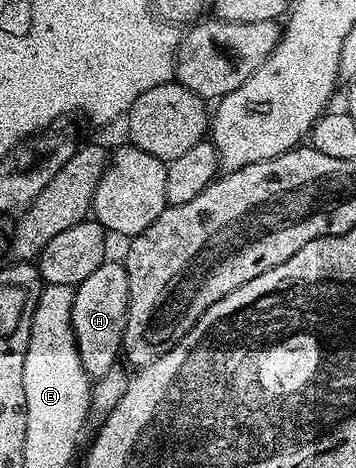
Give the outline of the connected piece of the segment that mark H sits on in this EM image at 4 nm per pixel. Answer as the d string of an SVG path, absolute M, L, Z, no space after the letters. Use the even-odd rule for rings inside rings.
M107 260L88 276L79 286L74 287L72 300L72 328L80 352L82 367L91 379L97 380L115 369L117 358L122 354L124 324L128 316L128 272L121 261Z

